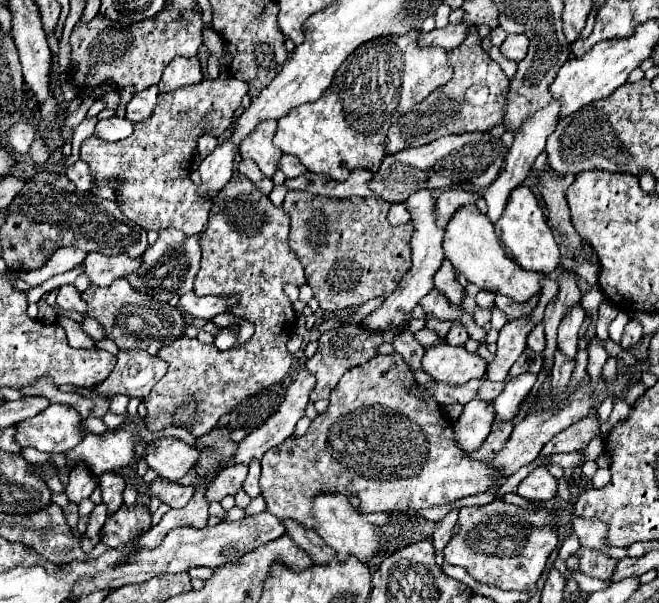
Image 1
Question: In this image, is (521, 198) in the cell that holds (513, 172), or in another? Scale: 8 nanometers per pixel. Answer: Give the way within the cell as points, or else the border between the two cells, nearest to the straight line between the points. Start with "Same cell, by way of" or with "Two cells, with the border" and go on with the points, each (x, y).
Two cells, with the border (494, 223), (497, 223), (497, 220), (505, 212), (509, 196), (513, 193), (513, 190), (517, 186), (524, 185)

